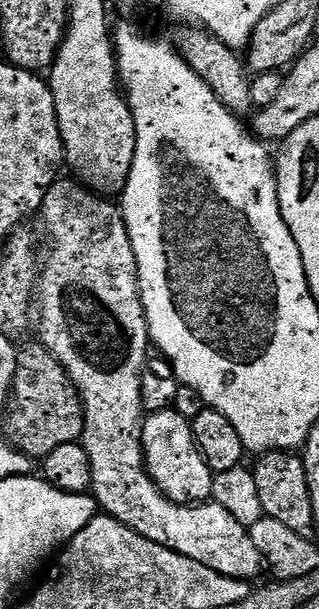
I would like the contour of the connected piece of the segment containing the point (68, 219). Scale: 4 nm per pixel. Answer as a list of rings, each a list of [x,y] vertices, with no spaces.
[[[58,180],[46,192],[44,204],[42,207],[42,215],[44,214],[44,226],[48,229],[48,255],[43,255],[42,269],[38,274],[38,310],[40,306],[40,338],[39,341],[60,363],[66,368],[66,372],[70,376],[70,380],[75,384],[77,390],[80,391],[80,398],[84,402],[84,436],[82,445],[86,456],[90,456],[90,472],[92,473],[92,488],[91,495],[96,500],[96,505],[107,517],[118,519],[123,526],[130,528],[134,532],[138,532],[146,540],[154,540],[158,544],[162,544],[171,550],[177,550],[182,556],[186,556],[190,560],[198,560],[198,564],[206,564],[206,568],[214,568],[214,572],[222,572],[222,576],[230,576],[237,578],[243,582],[251,583],[252,578],[256,578],[260,573],[265,573],[266,563],[264,557],[258,548],[254,548],[254,540],[252,539],[252,531],[247,526],[238,524],[238,520],[234,520],[234,516],[230,516],[230,512],[226,512],[226,508],[222,508],[217,502],[206,501],[199,504],[185,504],[183,502],[172,502],[164,493],[159,490],[148,476],[148,470],[144,467],[144,449],[140,443],[140,427],[146,417],[146,411],[142,404],[142,368],[144,361],[148,359],[150,353],[150,339],[148,337],[148,321],[146,320],[146,312],[144,305],[140,299],[140,285],[136,279],[136,257],[134,256],[134,248],[130,244],[130,236],[128,229],[124,223],[124,215],[121,207],[116,206],[115,201],[109,200],[107,197],[94,194],[87,186],[79,181],[71,180],[72,182],[64,182]]]

